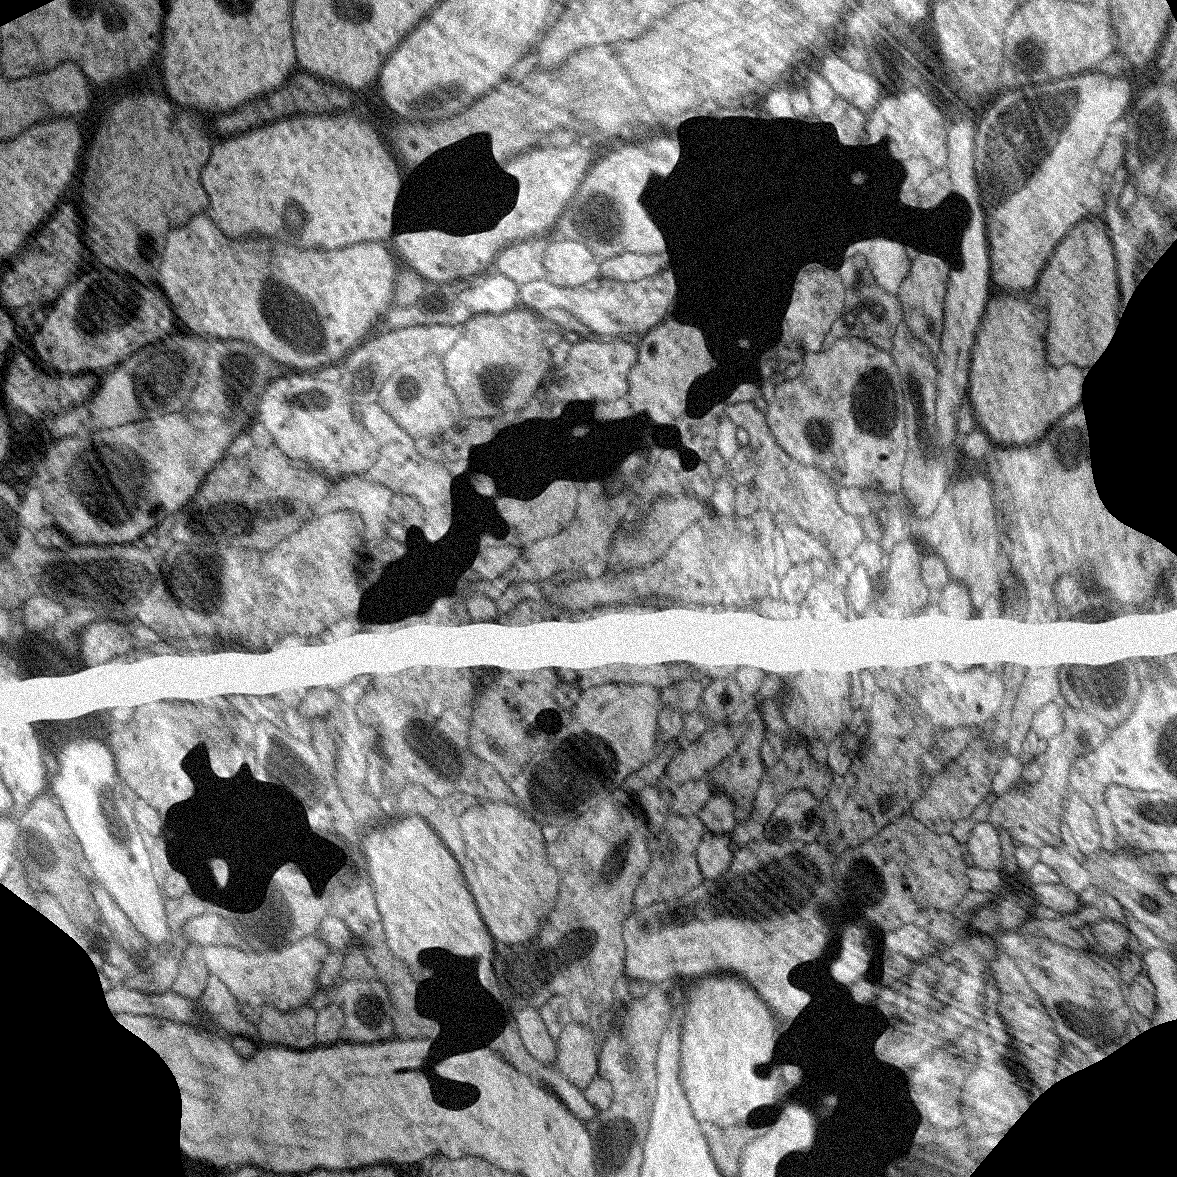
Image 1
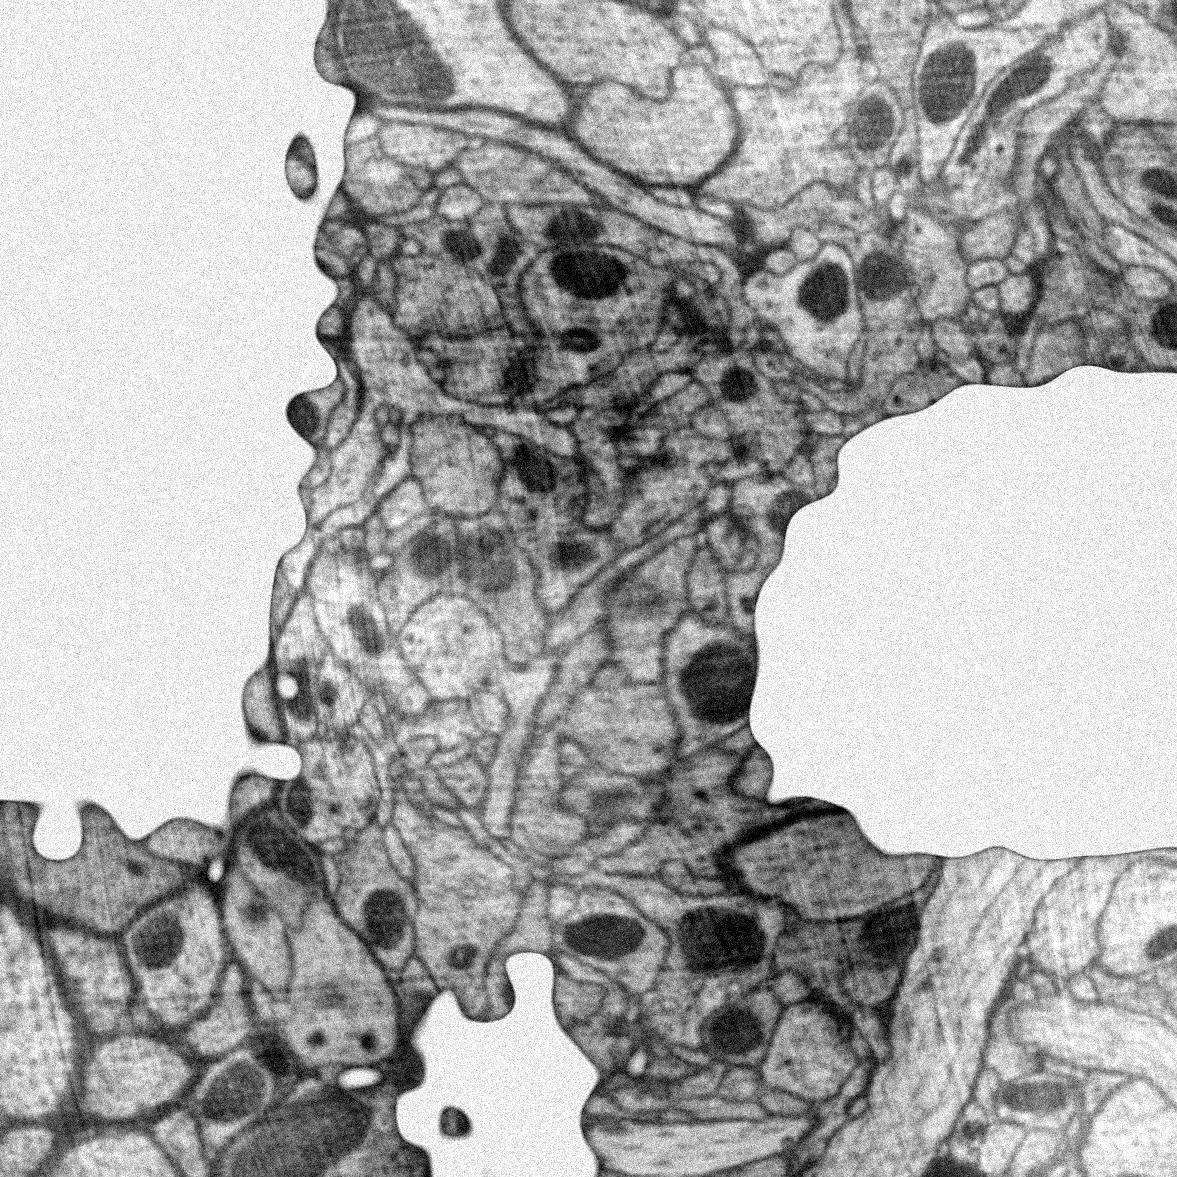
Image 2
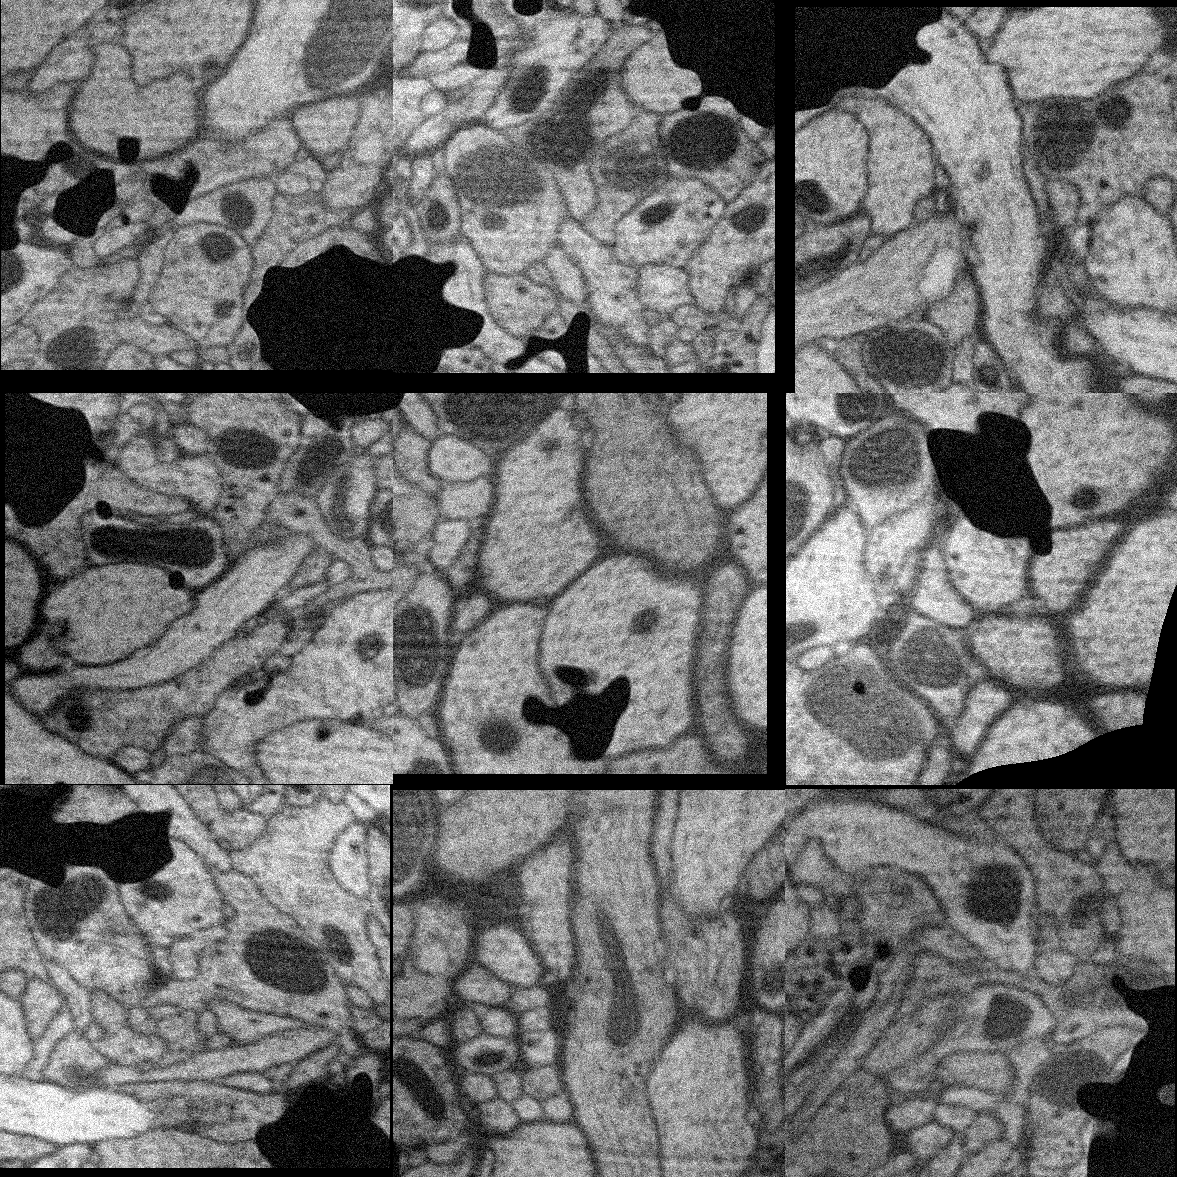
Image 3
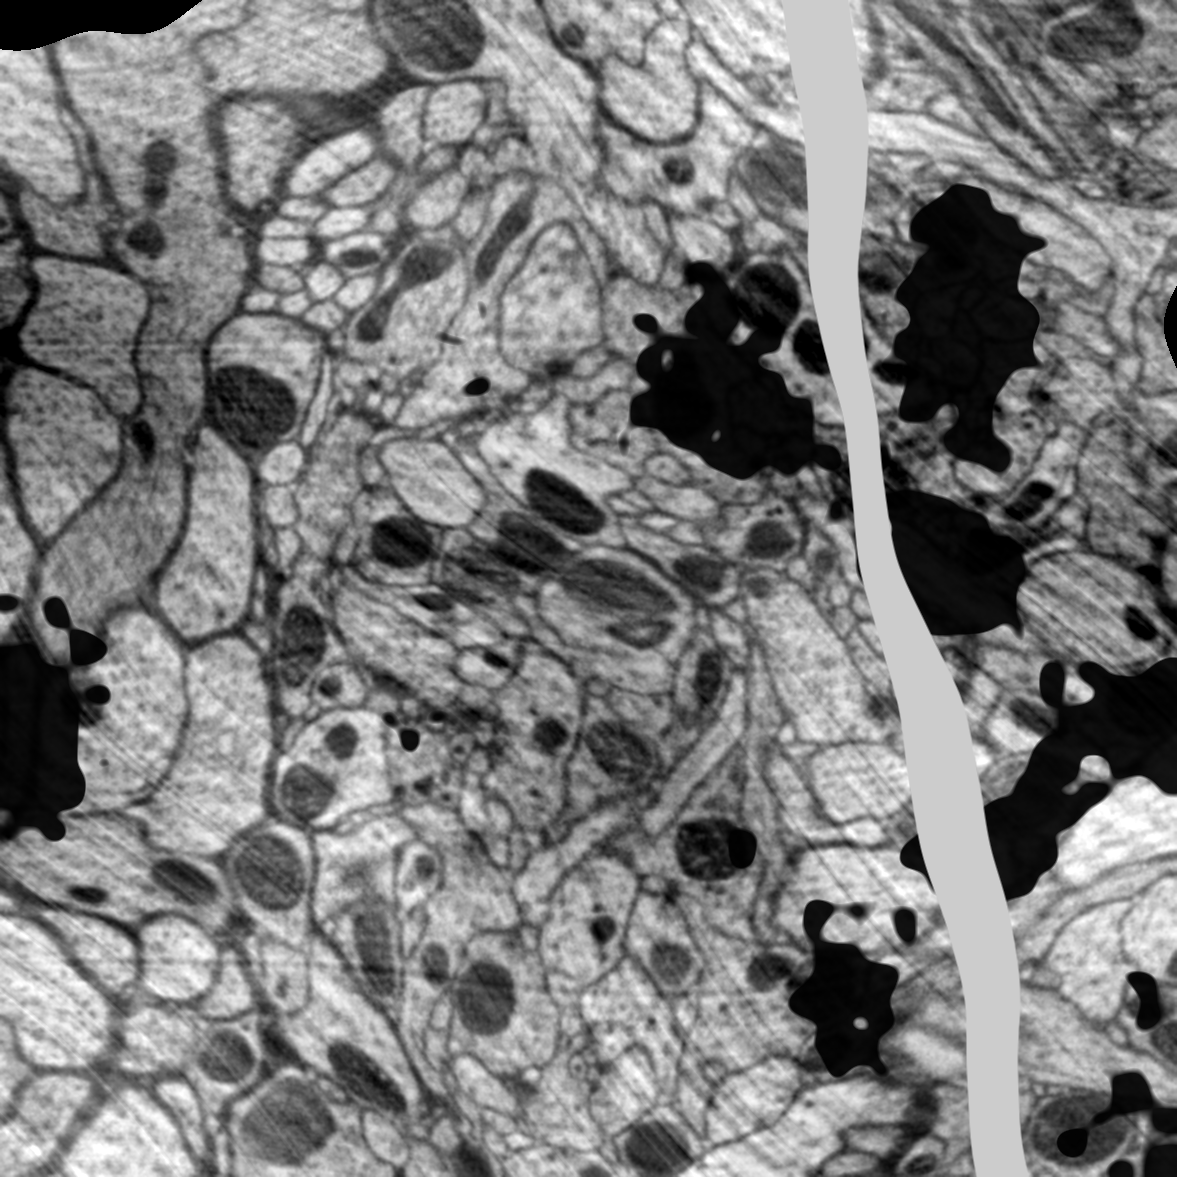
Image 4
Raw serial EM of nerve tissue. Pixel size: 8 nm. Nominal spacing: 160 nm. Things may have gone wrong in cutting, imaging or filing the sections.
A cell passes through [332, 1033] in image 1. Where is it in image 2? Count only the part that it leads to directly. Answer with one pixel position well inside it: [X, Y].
[870, 1026]

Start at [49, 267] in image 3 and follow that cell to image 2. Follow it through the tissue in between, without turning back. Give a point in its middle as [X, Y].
[819, 310]

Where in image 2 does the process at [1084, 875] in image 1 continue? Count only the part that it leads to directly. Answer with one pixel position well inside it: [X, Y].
[987, 272]

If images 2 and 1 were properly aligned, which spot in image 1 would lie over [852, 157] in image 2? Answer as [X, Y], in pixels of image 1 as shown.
[1065, 670]

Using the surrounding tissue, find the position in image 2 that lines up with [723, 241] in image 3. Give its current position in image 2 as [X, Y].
[403, 668]

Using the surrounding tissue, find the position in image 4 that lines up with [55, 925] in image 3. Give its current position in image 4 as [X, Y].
[676, 988]

